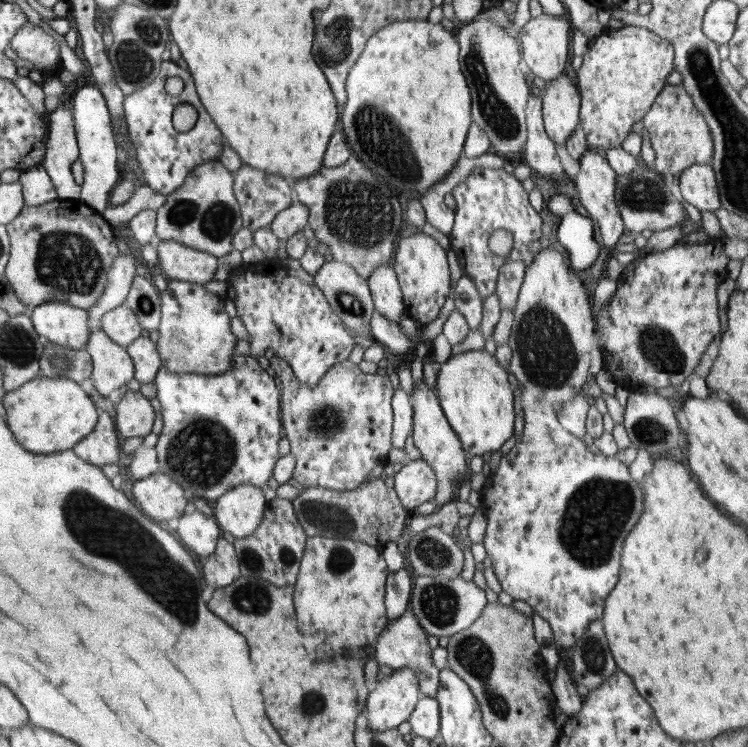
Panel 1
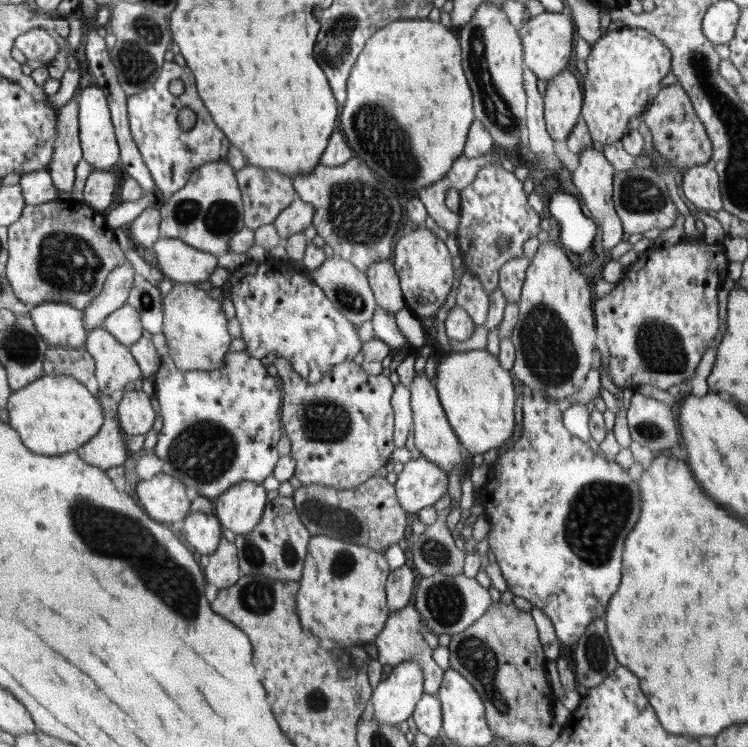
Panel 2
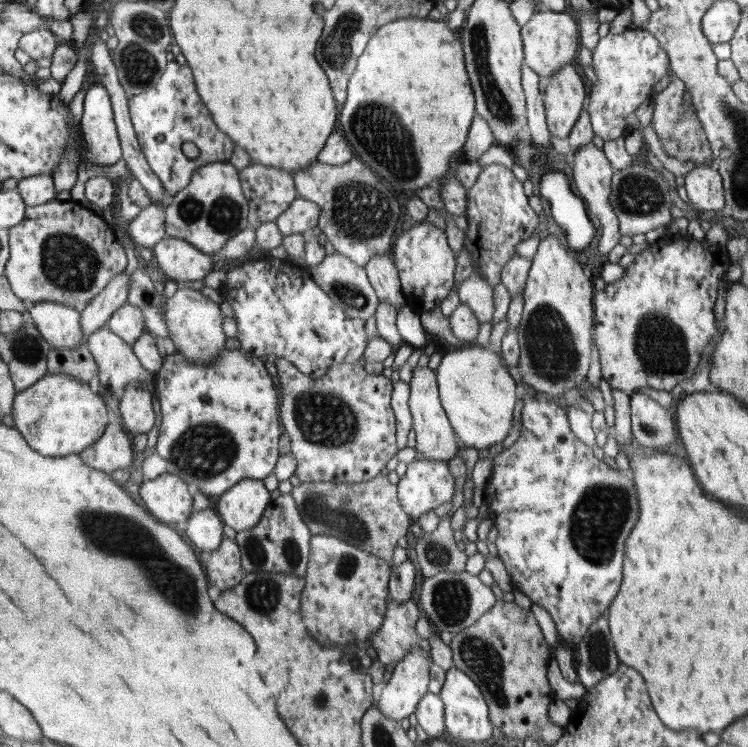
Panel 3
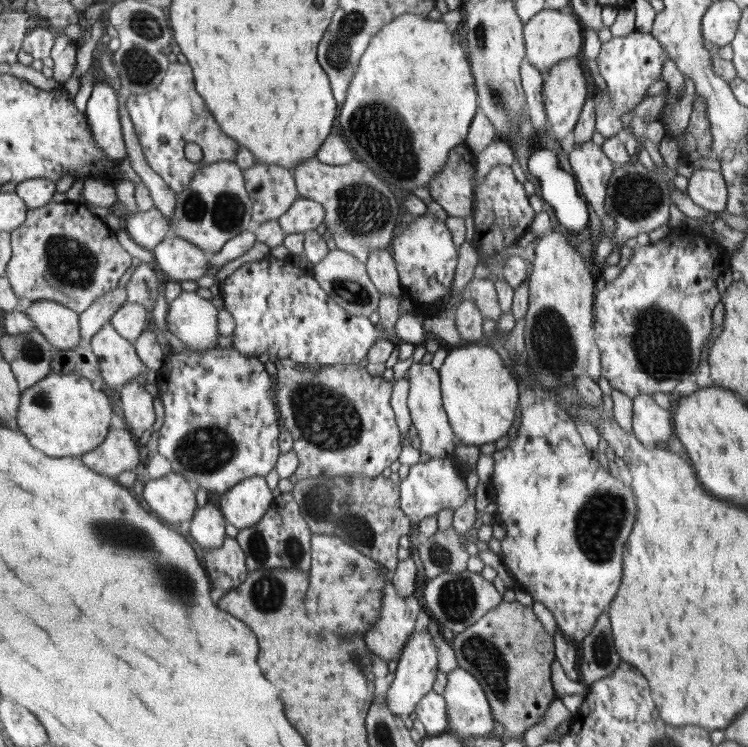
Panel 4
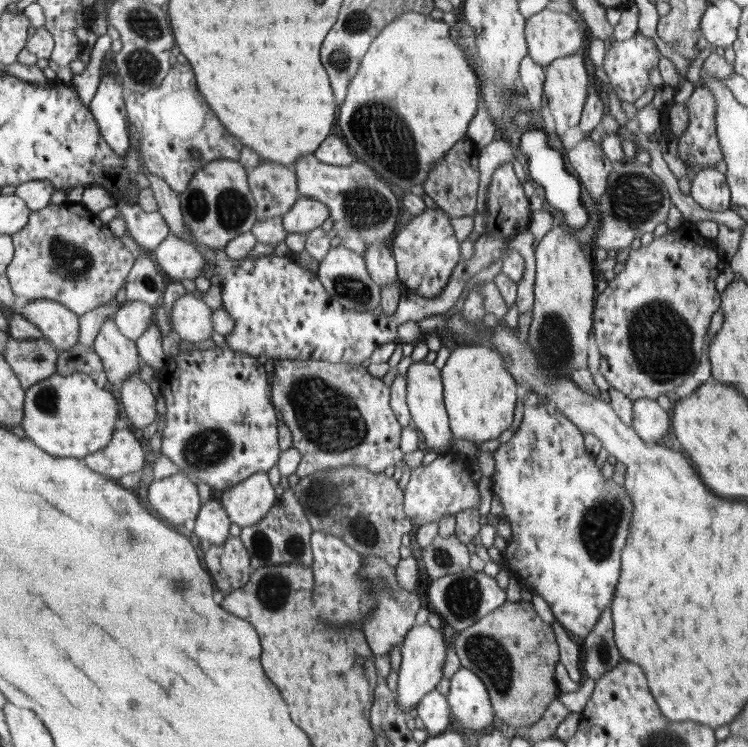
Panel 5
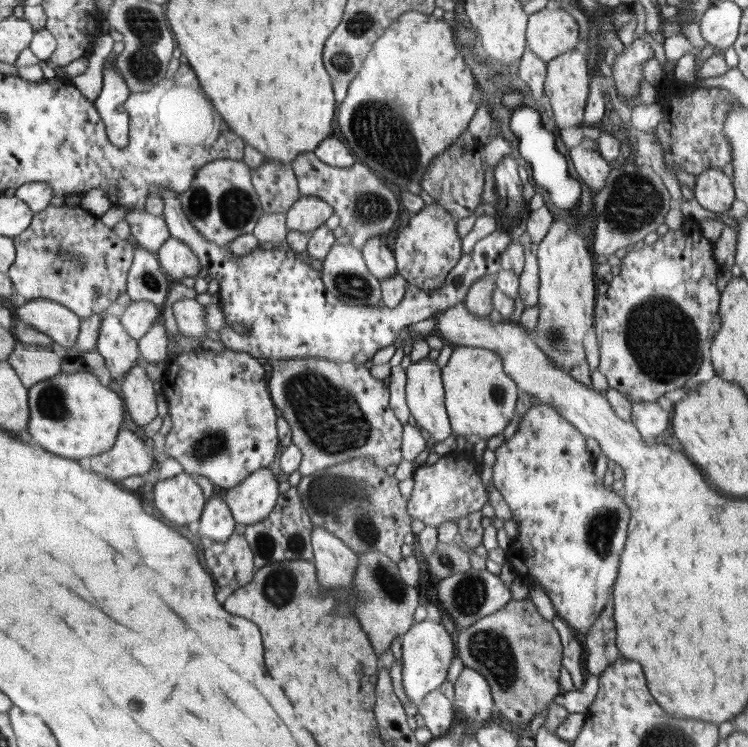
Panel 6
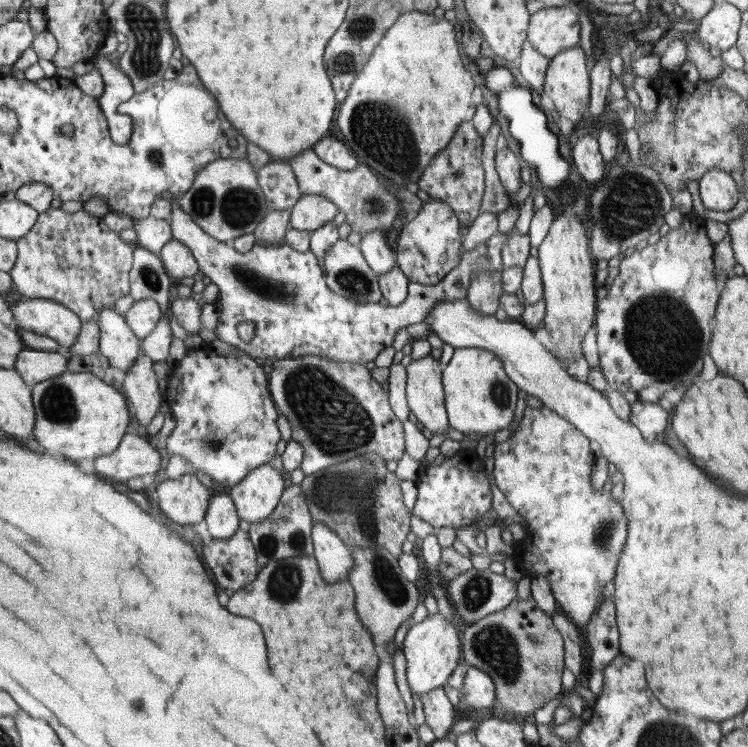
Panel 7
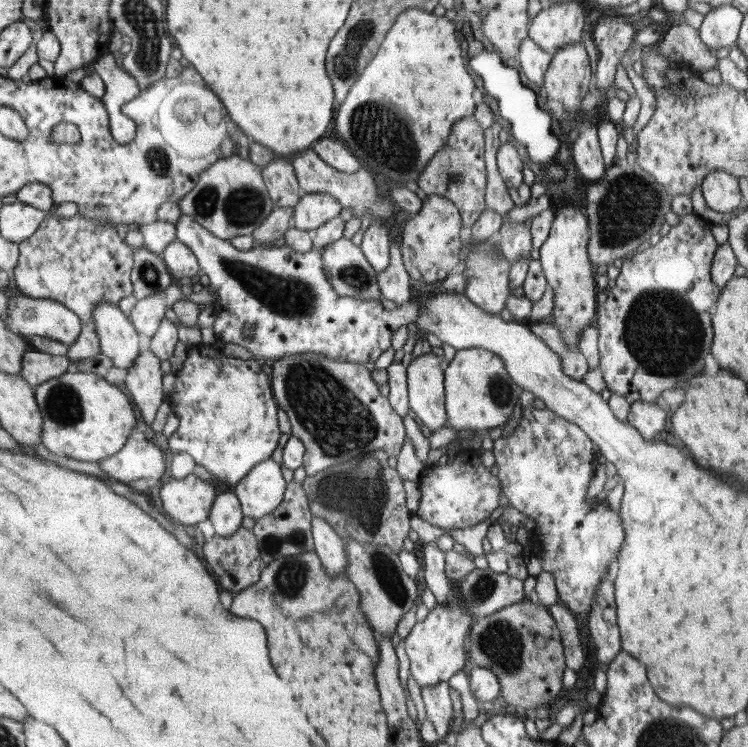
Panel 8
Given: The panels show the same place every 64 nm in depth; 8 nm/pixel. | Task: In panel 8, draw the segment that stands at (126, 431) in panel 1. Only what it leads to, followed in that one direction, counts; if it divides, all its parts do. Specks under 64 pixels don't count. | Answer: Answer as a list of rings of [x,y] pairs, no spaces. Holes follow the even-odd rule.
[[[150,349],[141,352],[134,366],[128,369],[125,383],[133,403],[140,409],[146,423],[152,423],[164,398],[160,358]]]

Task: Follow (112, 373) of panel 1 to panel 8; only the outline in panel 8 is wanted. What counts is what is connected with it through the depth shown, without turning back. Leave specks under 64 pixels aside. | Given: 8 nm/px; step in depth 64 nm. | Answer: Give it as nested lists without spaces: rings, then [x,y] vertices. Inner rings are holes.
[[[102,302],[96,306],[92,323],[99,336],[101,352],[113,360],[114,366],[134,366],[138,356],[138,332],[131,318],[124,316],[118,305]]]

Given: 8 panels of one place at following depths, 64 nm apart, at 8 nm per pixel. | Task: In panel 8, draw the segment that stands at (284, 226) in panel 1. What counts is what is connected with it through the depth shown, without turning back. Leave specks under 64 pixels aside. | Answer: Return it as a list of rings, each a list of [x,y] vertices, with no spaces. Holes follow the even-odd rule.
[[[306,193],[294,206],[292,226],[300,230],[314,230],[340,214],[342,204],[328,193]]]

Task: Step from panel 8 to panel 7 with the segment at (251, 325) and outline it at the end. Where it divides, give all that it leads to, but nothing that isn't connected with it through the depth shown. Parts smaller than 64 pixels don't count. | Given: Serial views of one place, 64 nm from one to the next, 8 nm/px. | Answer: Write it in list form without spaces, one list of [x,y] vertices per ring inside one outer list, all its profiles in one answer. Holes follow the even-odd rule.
[[[175,200],[172,201],[172,210],[171,210],[171,218],[169,219],[171,222],[171,228],[174,232],[173,239],[179,241],[180,243],[186,245],[191,252],[195,255],[195,259],[198,261],[200,268],[203,269],[202,275],[208,276],[211,282],[218,286],[219,295],[215,303],[219,306],[219,323],[215,328],[216,336],[220,340],[231,344],[232,346],[236,346],[243,351],[246,355],[250,355],[256,357],[257,359],[264,360],[266,358],[270,358],[272,360],[278,359],[289,359],[290,357],[295,356],[304,356],[304,355],[316,355],[321,357],[327,357],[330,360],[337,360],[337,361],[348,361],[349,363],[358,363],[358,364],[366,364],[367,362],[372,362],[376,360],[376,357],[384,350],[388,348],[388,346],[392,346],[392,340],[394,340],[394,336],[396,336],[396,332],[400,330],[400,328],[406,328],[406,326],[410,326],[410,324],[418,324],[418,322],[422,322],[427,316],[428,313],[438,304],[440,301],[449,301],[449,300],[458,300],[464,299],[467,296],[467,290],[470,286],[471,278],[476,271],[502,271],[504,269],[502,257],[501,257],[501,248],[504,246],[504,242],[506,242],[506,234],[498,232],[494,234],[490,239],[484,243],[478,245],[478,247],[473,248],[471,251],[465,251],[464,258],[460,261],[460,266],[455,268],[452,272],[449,272],[442,280],[442,282],[435,284],[435,285],[423,285],[418,283],[409,283],[408,285],[408,296],[406,300],[399,304],[398,306],[388,305],[382,306],[380,303],[359,303],[355,300],[346,298],[345,296],[340,296],[335,292],[332,292],[332,289],[327,284],[327,277],[326,273],[324,273],[324,268],[322,267],[322,263],[320,258],[318,258],[310,249],[306,252],[298,252],[296,249],[293,249],[291,246],[288,245],[275,245],[273,247],[264,247],[262,244],[257,244],[252,247],[247,253],[238,252],[234,249],[231,243],[227,244],[225,242],[220,242],[218,240],[214,240],[205,230],[194,220],[188,213],[185,213],[183,209],[180,208],[180,205]],[[240,322],[254,322],[255,324],[255,333],[254,337],[250,340],[250,342],[245,342],[244,340],[240,339],[238,335],[238,324]]]

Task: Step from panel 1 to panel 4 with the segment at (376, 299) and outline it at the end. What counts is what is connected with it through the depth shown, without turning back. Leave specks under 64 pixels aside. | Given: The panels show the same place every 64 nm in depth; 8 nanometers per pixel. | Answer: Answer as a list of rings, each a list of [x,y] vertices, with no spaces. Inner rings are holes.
[[[376,249],[368,255],[365,264],[366,270],[380,294],[395,296],[395,299],[400,302],[404,296],[404,288],[399,281],[399,272],[394,257],[386,249]]]

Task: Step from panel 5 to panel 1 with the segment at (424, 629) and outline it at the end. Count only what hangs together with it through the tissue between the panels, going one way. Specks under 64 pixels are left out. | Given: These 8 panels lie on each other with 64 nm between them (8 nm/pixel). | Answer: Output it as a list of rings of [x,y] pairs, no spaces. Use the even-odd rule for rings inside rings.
[[[414,669],[394,670],[391,676],[377,682],[368,696],[368,728],[375,731],[396,729],[411,718],[410,712],[418,706],[418,678]]]

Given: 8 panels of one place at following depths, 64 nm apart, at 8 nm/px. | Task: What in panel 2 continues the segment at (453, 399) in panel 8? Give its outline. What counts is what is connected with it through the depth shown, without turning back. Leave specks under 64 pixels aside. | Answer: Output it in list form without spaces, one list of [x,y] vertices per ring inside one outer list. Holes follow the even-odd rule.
[[[456,349],[449,355],[439,356],[436,384],[444,412],[470,457],[502,446],[502,442],[513,434],[514,426],[518,426],[514,424],[514,406],[518,405],[514,404],[516,394],[512,376],[498,362],[498,356],[492,355],[488,349]]]

